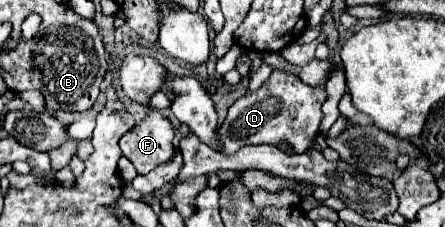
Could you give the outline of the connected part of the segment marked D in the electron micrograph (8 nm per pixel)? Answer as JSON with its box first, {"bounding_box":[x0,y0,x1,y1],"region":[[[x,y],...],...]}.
{"bounding_box":[218,71,326,153],"region":[[[272,71],[270,79],[252,95],[240,97],[226,115],[226,121],[218,129],[222,143],[220,153],[234,153],[244,145],[276,145],[286,143],[294,153],[306,153],[318,135],[318,125],[322,121],[322,103],[326,101],[326,91],[322,87],[306,85],[298,75],[288,71]]]}

